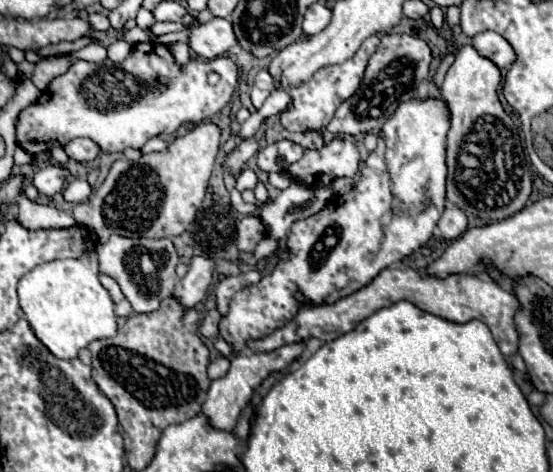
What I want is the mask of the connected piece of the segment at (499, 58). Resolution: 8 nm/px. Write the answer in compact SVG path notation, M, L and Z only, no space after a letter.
M494 31L478 33L472 39L472 45L478 49L480 55L492 59L500 69L506 69L516 61L516 53L514 53L512 45L502 35L498 35Z

